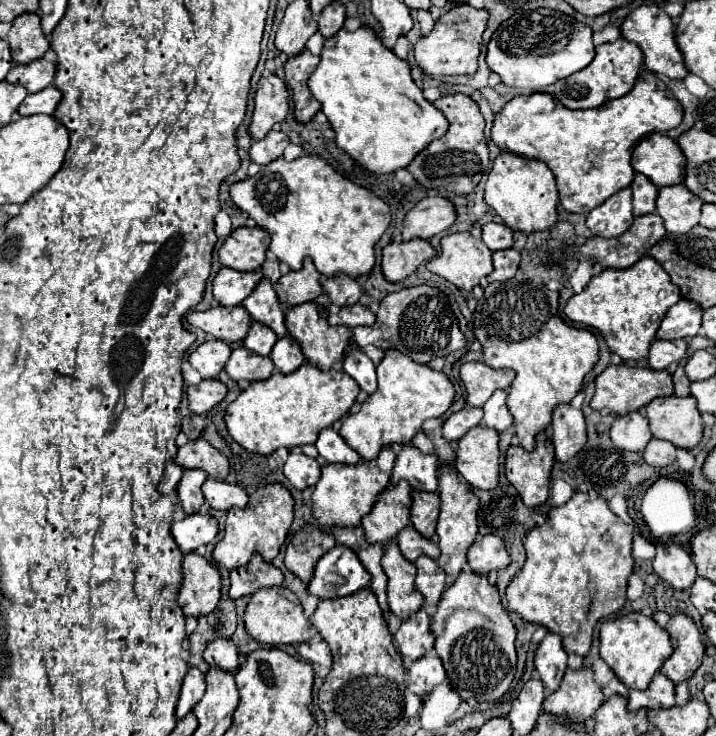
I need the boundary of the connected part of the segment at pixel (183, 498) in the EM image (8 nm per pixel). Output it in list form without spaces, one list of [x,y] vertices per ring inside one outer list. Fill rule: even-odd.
[[[184,470],[184,476],[180,478],[176,492],[186,514],[196,514],[204,504],[204,494],[200,488],[206,478],[208,474],[204,474],[204,470]]]

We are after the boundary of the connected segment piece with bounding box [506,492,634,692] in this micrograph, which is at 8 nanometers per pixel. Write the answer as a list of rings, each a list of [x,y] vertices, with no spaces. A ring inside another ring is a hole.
[[[574,492],[564,506],[550,508],[544,526],[526,532],[526,562],[508,584],[506,598],[510,610],[550,630],[538,644],[534,658],[548,692],[560,686],[566,670],[566,652],[586,656],[596,622],[624,606],[626,582],[634,568],[630,552],[632,530],[634,526],[618,518],[604,498],[590,500],[588,494]]]

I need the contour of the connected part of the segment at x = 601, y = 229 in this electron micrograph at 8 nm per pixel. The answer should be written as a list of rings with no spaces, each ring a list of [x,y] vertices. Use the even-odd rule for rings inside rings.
[[[624,188],[588,212],[586,226],[590,228],[592,236],[618,238],[632,226],[632,220],[632,190]]]

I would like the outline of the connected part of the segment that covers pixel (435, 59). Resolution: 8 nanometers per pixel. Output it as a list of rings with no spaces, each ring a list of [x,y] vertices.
[[[458,4],[448,14],[440,18],[434,30],[428,36],[422,36],[416,46],[416,62],[428,76],[446,76],[446,74],[474,74],[478,70],[480,38],[488,22],[486,10],[476,10],[470,4]]]

